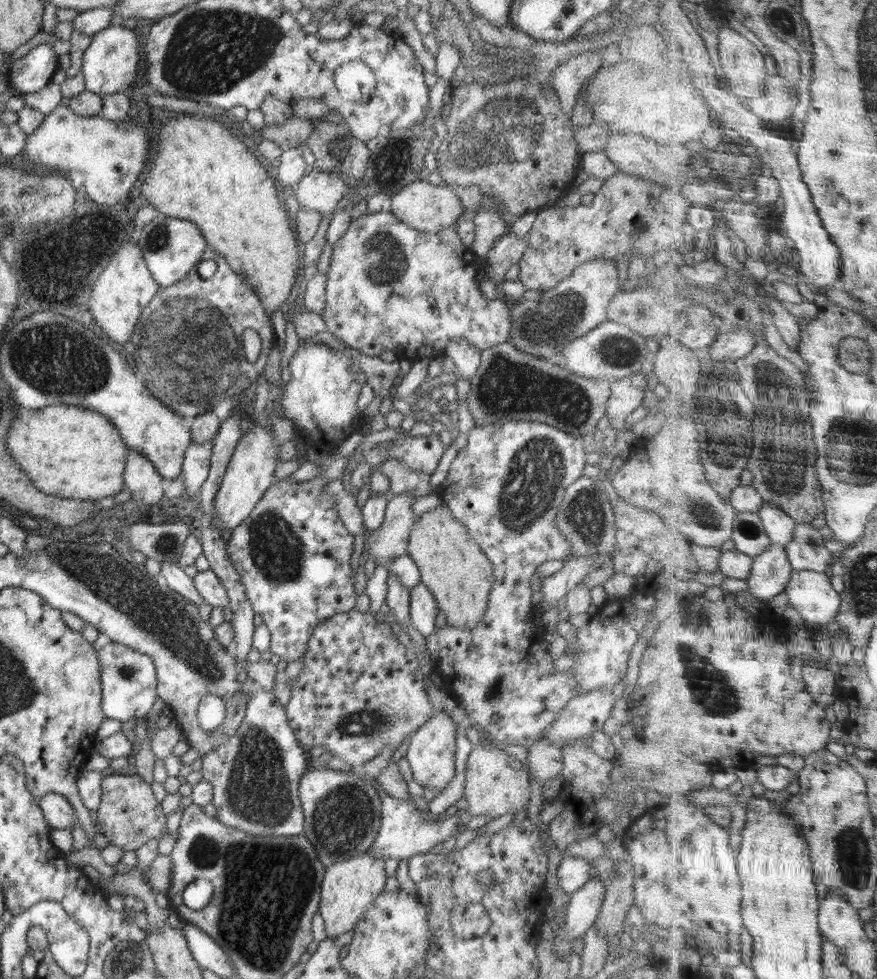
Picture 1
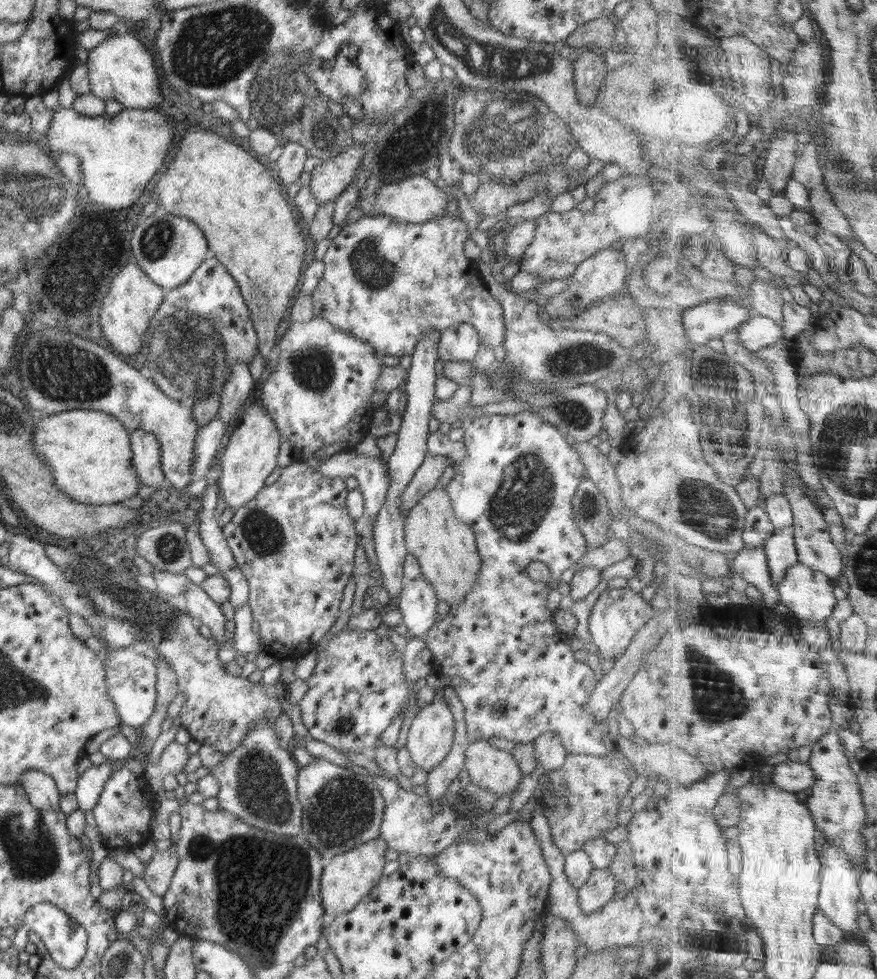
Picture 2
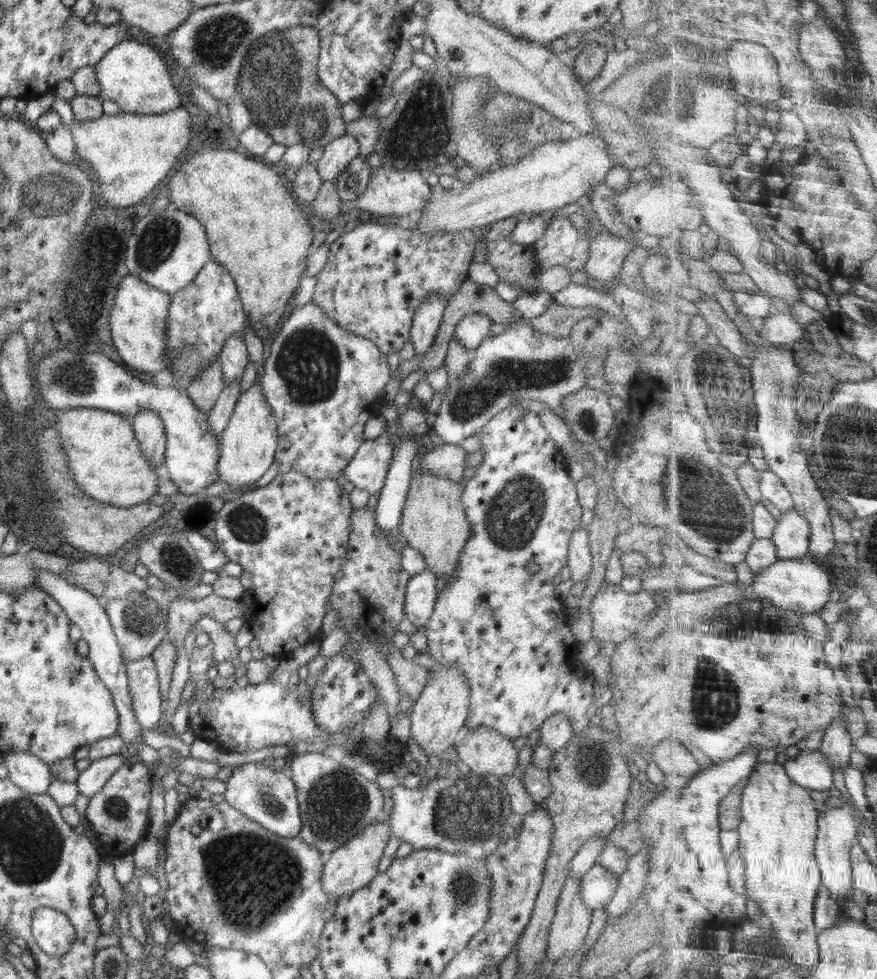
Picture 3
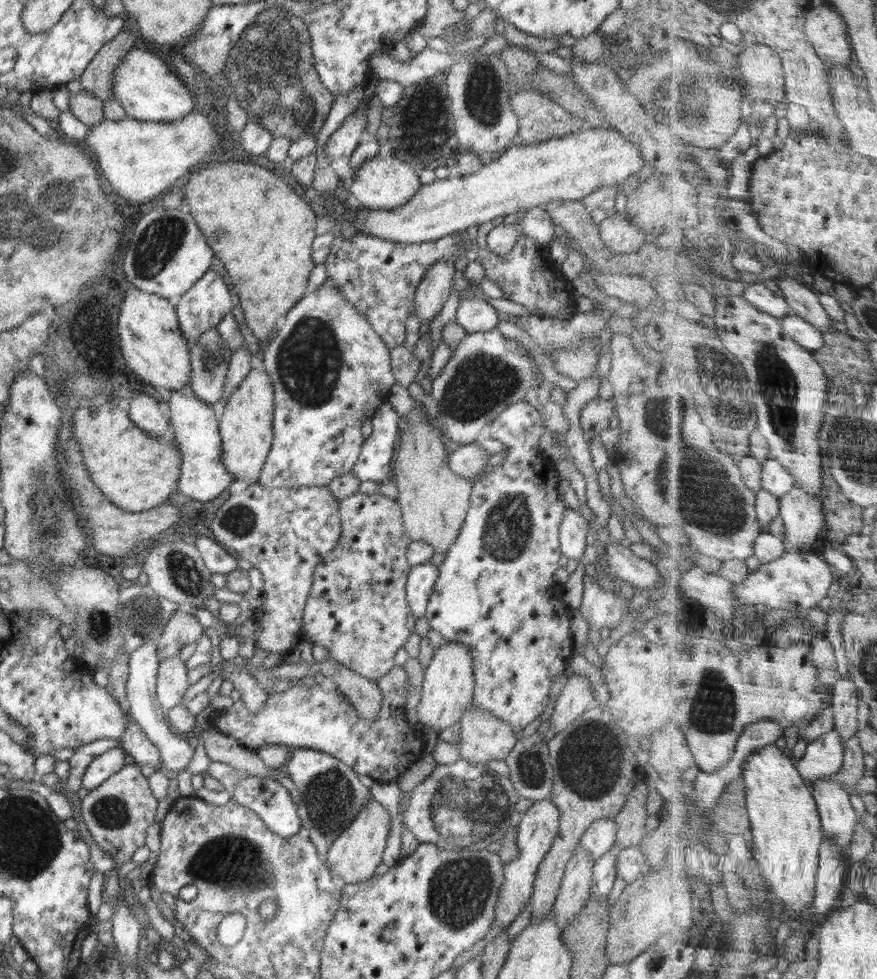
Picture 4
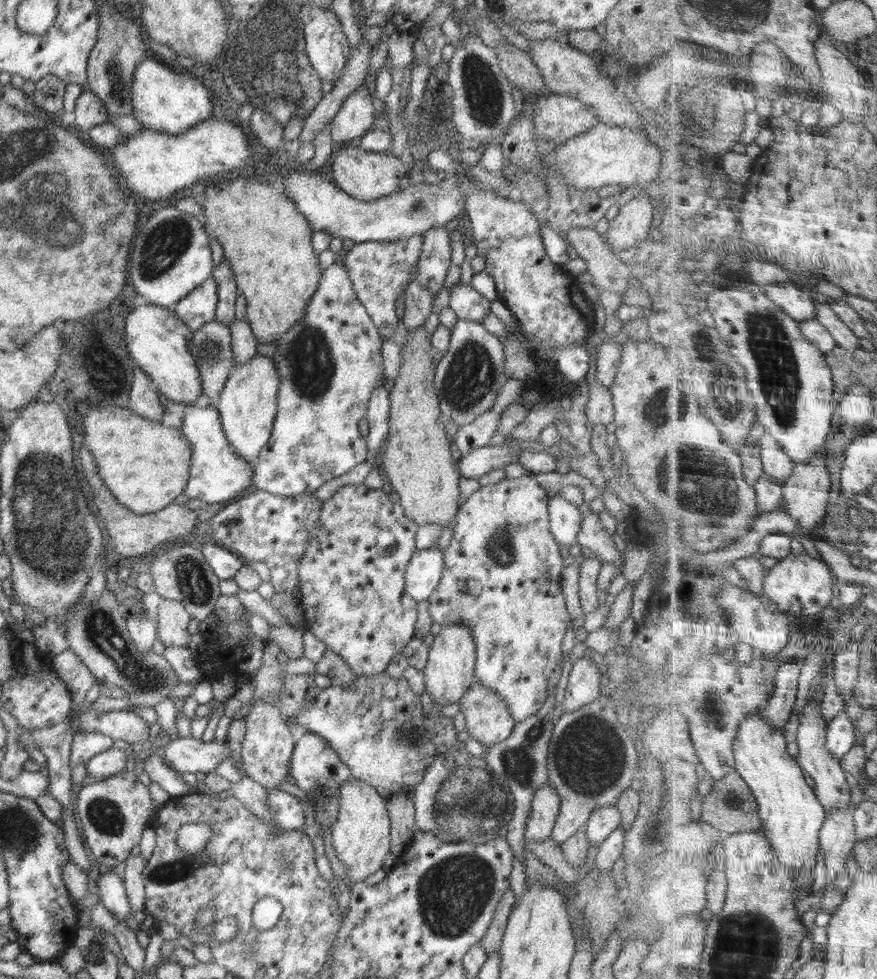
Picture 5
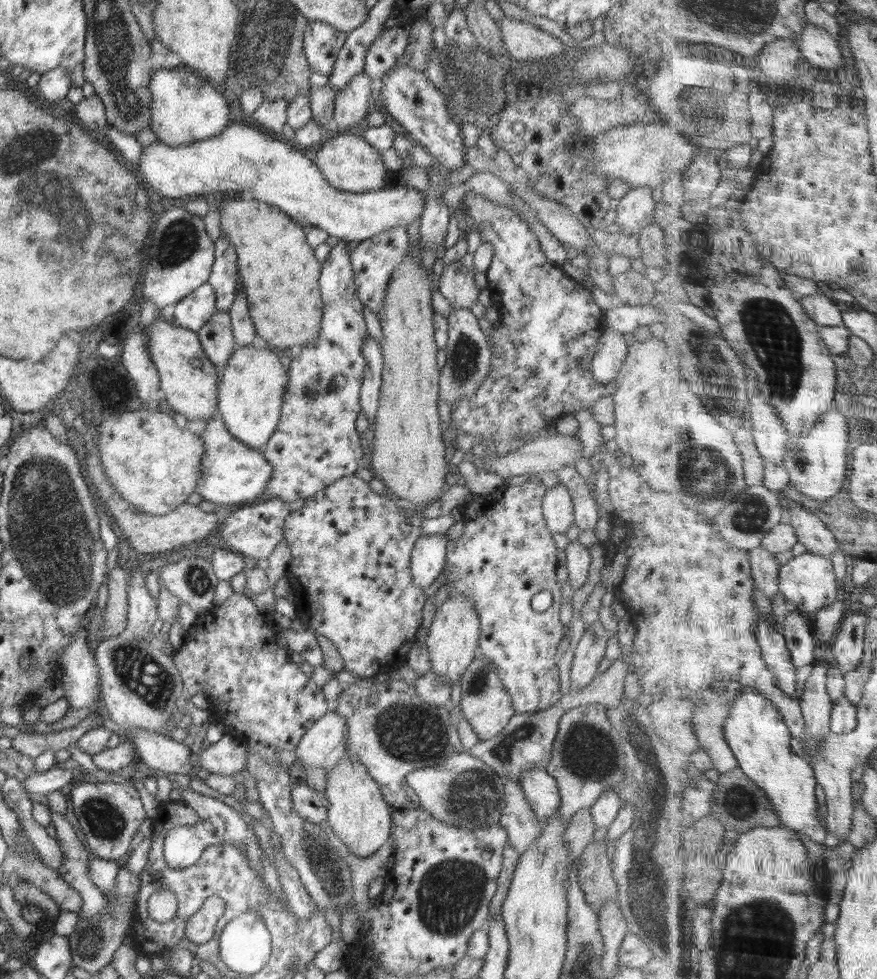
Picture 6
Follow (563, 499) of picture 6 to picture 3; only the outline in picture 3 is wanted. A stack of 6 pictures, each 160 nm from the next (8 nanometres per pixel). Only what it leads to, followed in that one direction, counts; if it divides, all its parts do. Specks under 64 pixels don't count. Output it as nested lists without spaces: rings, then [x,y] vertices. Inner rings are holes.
[[[587,529],[574,530],[568,549],[568,568],[571,570],[571,578],[575,582],[581,582],[588,578],[592,568],[593,556],[588,542]]]

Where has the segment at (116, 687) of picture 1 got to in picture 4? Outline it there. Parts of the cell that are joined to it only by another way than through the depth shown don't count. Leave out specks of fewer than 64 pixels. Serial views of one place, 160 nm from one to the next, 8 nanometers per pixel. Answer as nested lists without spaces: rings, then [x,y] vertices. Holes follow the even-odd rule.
[[[143,642],[129,658],[129,673],[126,683],[126,705],[132,719],[138,723],[150,743],[159,751],[164,771],[169,775],[176,775],[188,768],[195,752],[187,741],[172,733],[160,703],[156,696],[157,670],[159,667],[159,654],[155,642]]]

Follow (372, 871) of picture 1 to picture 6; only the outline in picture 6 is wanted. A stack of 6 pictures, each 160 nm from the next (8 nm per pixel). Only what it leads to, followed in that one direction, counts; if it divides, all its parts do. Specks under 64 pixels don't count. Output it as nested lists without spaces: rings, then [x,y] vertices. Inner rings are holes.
[[[350,754],[327,772],[325,798],[328,800],[326,821],[349,851],[361,859],[369,859],[391,836],[392,808],[382,800],[378,784],[362,764]]]

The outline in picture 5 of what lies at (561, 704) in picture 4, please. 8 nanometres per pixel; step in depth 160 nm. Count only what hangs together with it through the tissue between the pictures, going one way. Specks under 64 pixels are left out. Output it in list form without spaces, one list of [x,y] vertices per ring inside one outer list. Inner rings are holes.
[[[584,655],[573,664],[561,706],[564,712],[571,713],[600,696],[600,678],[597,662]]]

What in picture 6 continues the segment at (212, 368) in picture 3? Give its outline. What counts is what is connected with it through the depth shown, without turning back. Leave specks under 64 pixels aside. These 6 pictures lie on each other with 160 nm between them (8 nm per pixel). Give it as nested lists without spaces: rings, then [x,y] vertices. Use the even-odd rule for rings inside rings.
[[[216,311],[197,334],[204,354],[217,370],[217,381],[220,382],[222,371],[238,346],[232,334],[229,314]]]

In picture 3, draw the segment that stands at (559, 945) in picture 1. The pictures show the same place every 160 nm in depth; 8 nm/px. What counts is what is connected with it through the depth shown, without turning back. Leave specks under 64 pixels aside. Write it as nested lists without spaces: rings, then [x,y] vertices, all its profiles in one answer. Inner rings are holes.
[[[596,864],[581,880],[582,902],[591,910],[606,908],[615,895],[618,876]]]

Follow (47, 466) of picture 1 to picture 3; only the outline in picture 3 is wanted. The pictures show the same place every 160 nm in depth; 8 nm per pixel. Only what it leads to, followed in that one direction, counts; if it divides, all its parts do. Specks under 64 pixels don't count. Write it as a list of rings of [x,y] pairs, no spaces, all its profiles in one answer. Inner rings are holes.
[[[75,408],[58,416],[56,430],[78,486],[99,503],[130,508],[158,493],[158,475],[135,437],[129,418],[112,411]]]

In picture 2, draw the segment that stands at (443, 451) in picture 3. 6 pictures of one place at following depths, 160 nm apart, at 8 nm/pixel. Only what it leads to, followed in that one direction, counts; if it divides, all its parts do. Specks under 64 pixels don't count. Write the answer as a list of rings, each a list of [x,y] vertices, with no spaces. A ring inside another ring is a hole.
[[[428,454],[422,461],[416,474],[414,474],[412,480],[408,483],[407,489],[401,496],[399,509],[403,512],[405,520],[409,510],[415,504],[418,504],[418,501],[422,500],[422,497],[428,491],[431,491],[436,486],[439,477],[444,474],[447,466],[449,466],[449,462],[440,455]]]

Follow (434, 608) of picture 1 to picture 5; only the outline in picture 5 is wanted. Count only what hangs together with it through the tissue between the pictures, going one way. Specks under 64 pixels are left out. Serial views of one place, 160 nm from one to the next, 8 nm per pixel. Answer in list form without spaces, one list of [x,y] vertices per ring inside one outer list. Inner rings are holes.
[[[438,546],[416,550],[405,570],[406,592],[416,602],[427,601],[439,585],[443,570],[443,551]]]

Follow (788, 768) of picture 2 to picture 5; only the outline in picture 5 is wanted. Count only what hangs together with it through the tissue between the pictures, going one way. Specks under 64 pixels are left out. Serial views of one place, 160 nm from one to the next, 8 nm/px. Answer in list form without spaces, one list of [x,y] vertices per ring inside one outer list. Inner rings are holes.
[[[849,709],[829,724],[828,743],[826,748],[834,754],[836,760],[844,759],[856,745],[856,727],[854,724],[856,711]]]

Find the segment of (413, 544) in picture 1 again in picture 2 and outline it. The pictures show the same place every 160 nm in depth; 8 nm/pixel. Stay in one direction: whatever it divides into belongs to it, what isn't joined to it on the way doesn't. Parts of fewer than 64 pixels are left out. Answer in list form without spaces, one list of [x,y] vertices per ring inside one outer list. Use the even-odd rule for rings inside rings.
[[[436,487],[428,491],[422,500],[409,510],[404,532],[408,552],[418,559],[422,578],[434,587],[439,600],[445,600],[449,606],[464,603],[465,596],[473,591],[477,581],[481,560],[475,535],[469,526],[455,515],[448,493],[443,488]]]

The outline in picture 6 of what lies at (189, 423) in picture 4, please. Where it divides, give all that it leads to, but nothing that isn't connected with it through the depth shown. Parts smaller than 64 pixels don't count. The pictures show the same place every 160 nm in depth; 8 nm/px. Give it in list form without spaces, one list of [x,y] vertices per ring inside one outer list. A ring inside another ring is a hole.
[[[213,415],[206,422],[206,429],[200,436],[205,453],[201,460],[201,475],[195,491],[210,502],[242,506],[256,502],[268,484],[271,466],[264,458],[262,450],[243,445],[226,428],[221,415]]]

